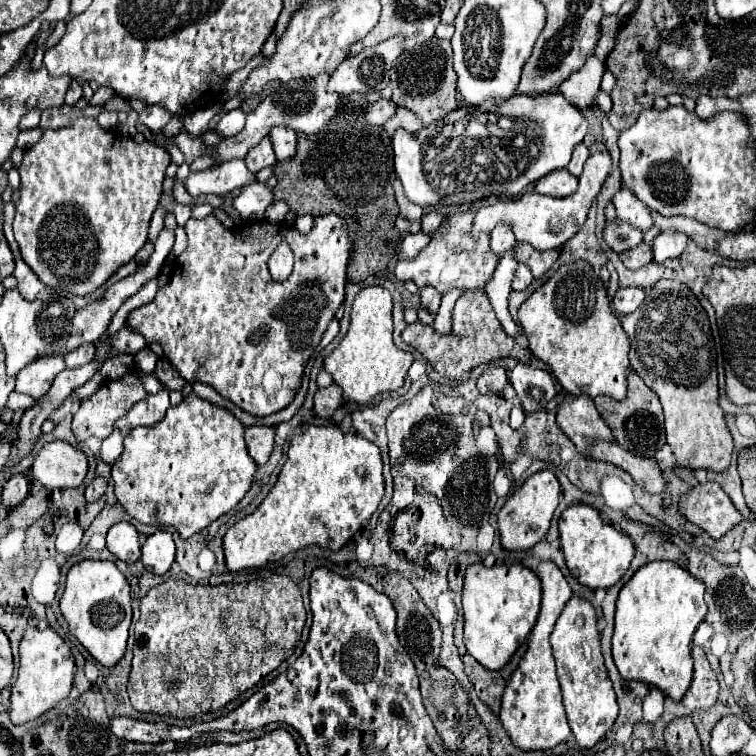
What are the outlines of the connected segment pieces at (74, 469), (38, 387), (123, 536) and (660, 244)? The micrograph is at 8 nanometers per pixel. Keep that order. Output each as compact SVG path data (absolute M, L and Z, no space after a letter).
M56 439L46 443L34 459L32 477L38 479L46 489L78 487L88 471L88 457L68 441Z
M46 357L30 363L28 367L24 367L24 371L20 371L20 375L16 375L16 391L40 399L64 367L64 359L60 357Z
M114 523L106 535L106 547L126 563L134 563L140 559L140 541L138 531L130 523Z
M662 231L652 243L654 261L664 263L666 259L676 259L682 255L684 247L686 247L684 235L680 235L678 231Z

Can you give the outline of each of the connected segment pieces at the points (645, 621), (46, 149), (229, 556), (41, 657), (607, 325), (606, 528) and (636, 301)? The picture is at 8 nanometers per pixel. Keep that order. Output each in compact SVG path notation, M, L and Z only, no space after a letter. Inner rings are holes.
M652 561L640 567L620 589L616 601L612 653L620 675L654 685L672 701L680 701L694 679L690 645L704 615L704 583L678 563Z
M78 117L78 119L70 121L68 125L64 125L60 129L46 129L42 133L40 141L24 151L22 165L18 167L22 189L20 189L20 197L14 201L14 207L16 207L14 235L16 235L18 247L22 251L22 259L30 265L30 269L38 275L38 279L44 285L50 285L54 289L62 289L62 291L74 293L74 295L88 295L88 293L96 291L112 275L112 271L116 271L116 267L122 267L124 263L134 259L138 249L146 243L146 239L148 239L148 225L150 225L152 213L154 213L154 209L156 209L156 205L160 201L162 181L164 181L164 173L166 173L168 165L170 165L170 155L168 155L166 149L162 149L158 145L152 145L150 141L136 143L132 137L124 135L118 129L102 129L98 125L96 117Z
M338 425L308 427L308 431L294 435L288 447L288 459L278 475L276 485L256 507L254 513L236 521L224 535L224 559L228 571L240 571L248 567L262 567L268 561L278 561L284 555L308 547L320 545L338 551L348 539L352 539L378 509L384 495L382 457L378 447L358 433L342 433Z
M28 627L20 641L20 669L18 669L18 677L16 677L16 683L12 685L12 695L10 695L12 723L20 725L26 721L34 721L44 711L52 709L56 703L68 697L72 689L74 671L76 671L74 655L52 627L46 627L46 629Z
M586 261L560 265L518 309L518 321L528 337L530 351L546 361L566 393L626 397L630 341L616 313L608 305L606 287L598 271Z
M570 505L562 511L560 521L560 543L566 555L568 569L572 575L590 589L608 589L612 587L630 567L634 559L634 543L628 535L614 529L610 523L604 523L600 513L590 505Z
M618 287L614 301L612 301L612 309L618 315L628 315L628 313L636 311L636 307L640 307L642 301L644 301L642 287Z

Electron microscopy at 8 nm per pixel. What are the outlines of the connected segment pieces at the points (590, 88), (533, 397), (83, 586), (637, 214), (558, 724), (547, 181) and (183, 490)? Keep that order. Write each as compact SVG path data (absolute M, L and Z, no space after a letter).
M590 55L584 67L574 71L568 79L564 79L558 85L558 89L568 97L572 105L576 105L578 109L586 109L592 105L596 93L600 91L600 79L604 69L604 63L596 55Z
M518 363L510 371L510 383L520 397L524 411L542 409L558 391L554 377L544 369L534 369L530 365Z
M84 559L72 565L68 571L64 595L60 599L60 609L68 621L70 633L76 635L76 639L98 663L112 667L124 657L128 627L132 621L130 585L112 561Z
M626 187L618 189L618 193L614 195L614 205L616 205L618 219L628 221L630 225L638 227L640 231L644 231L652 225L650 209L640 199L636 199L636 195L630 189L626 189Z
M540 561L536 573L542 581L542 609L534 625L534 631L530 635L528 651L524 653L518 669L512 673L508 681L508 687L502 697L502 709L498 715L506 733L512 737L514 745L520 747L522 751L550 749L550 747L556 747L558 743L564 743L570 735L570 725L566 721L562 693L556 677L556 665L552 659L550 633L566 601L572 597L572 589L554 561Z
M568 169L552 171L552 175L544 175L544 179L540 179L540 183L534 183L536 193L554 195L554 197L566 197L566 195L574 193L576 187L578 187L578 177L570 175Z
M192 391L180 405L170 407L156 427L130 431L122 455L112 463L112 479L118 503L128 515L146 525L170 525L188 539L238 505L256 469L244 443L244 425Z

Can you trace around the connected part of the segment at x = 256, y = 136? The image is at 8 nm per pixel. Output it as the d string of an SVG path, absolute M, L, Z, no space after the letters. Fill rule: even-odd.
M320 75L312 81L300 81L298 79L298 81L282 83L276 93L268 95L254 111L248 113L246 127L240 133L224 139L220 145L214 147L214 151L216 151L214 163L220 165L224 161L230 161L232 157L246 157L248 149L252 149L262 137L266 137L272 125L292 127L294 131L302 131L306 135L318 133L324 127L324 123L328 123L334 117L336 107L338 107L338 99L340 99L336 93L326 91L326 83L328 83L328 75Z

